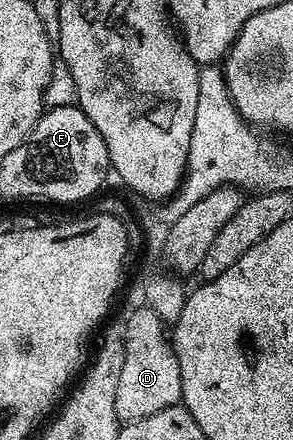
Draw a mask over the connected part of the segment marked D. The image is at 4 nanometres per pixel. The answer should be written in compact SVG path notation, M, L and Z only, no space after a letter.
M147 307L136 309L122 321L124 326L124 362L122 376L118 379L118 391L114 395L116 420L137 421L154 411L162 411L182 401L182 371L178 367L176 346L169 334L164 334L166 322Z

